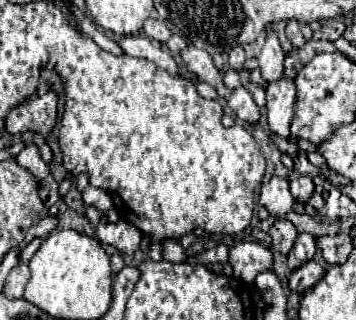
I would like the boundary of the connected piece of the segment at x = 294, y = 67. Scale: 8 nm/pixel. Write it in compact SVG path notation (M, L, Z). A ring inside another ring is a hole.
M325 39L307 41L301 49L295 49L285 57L285 77L293 79L299 73L299 69L305 67L315 55L327 53L327 51L335 51L335 45L331 41L325 41Z

